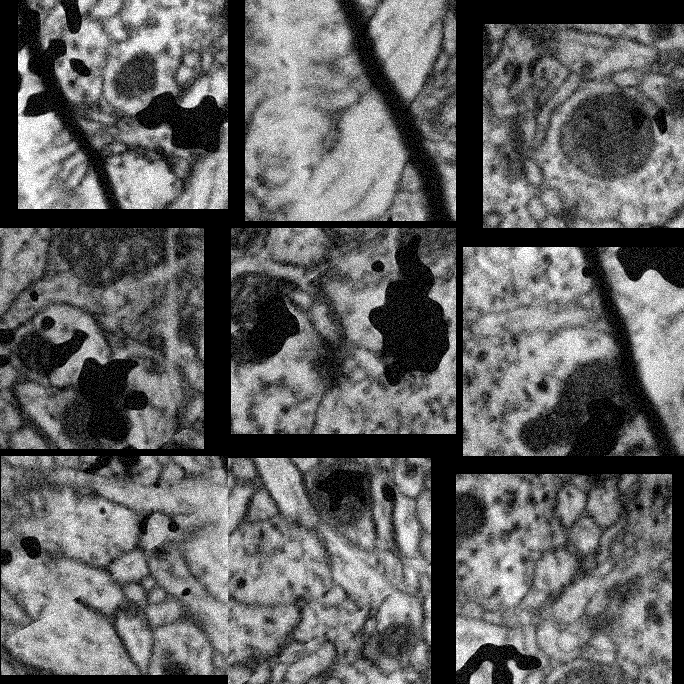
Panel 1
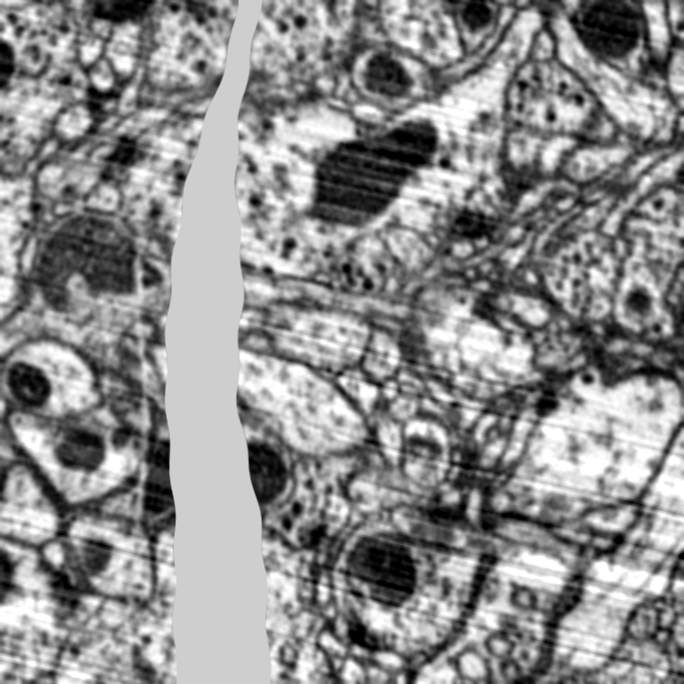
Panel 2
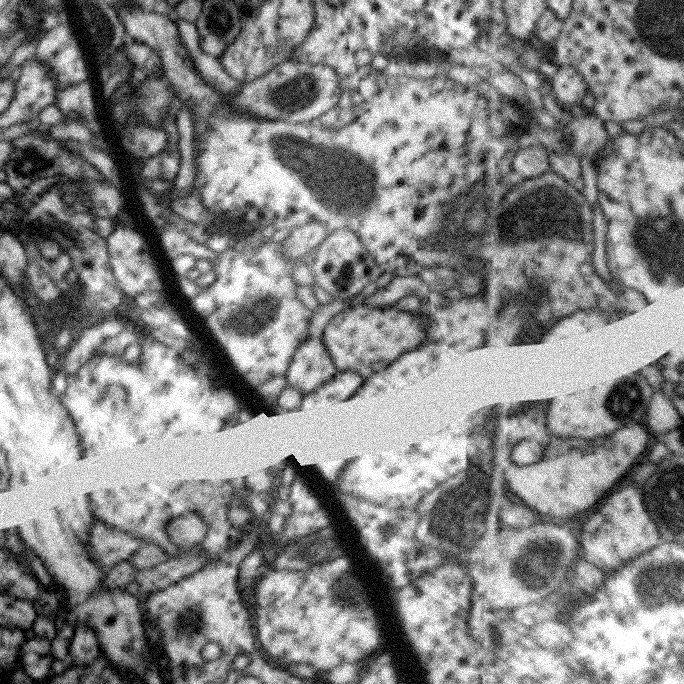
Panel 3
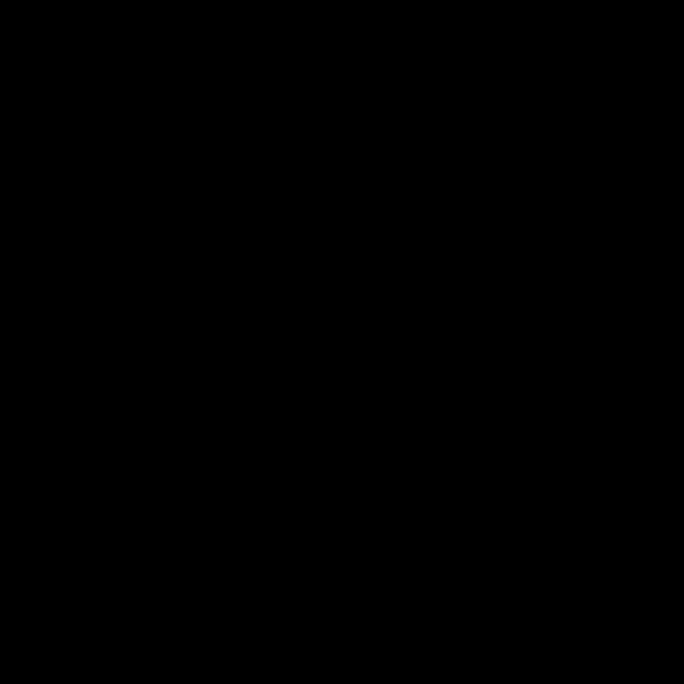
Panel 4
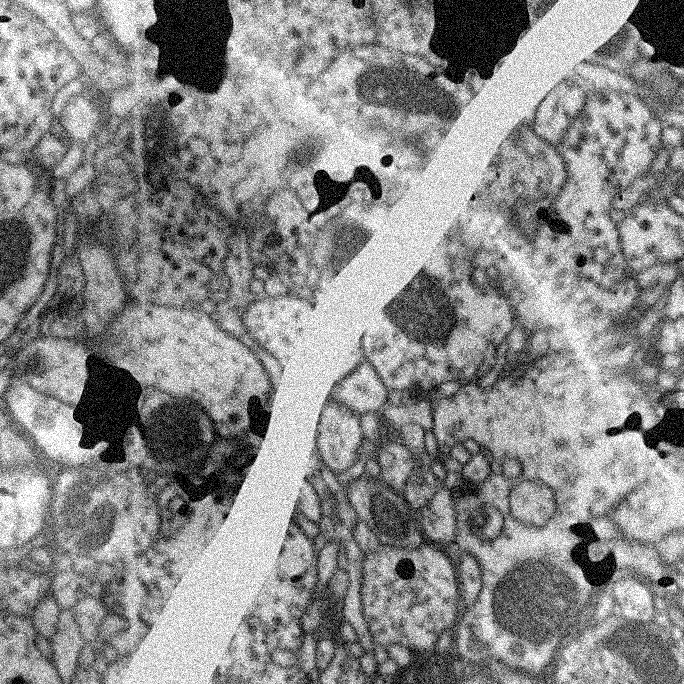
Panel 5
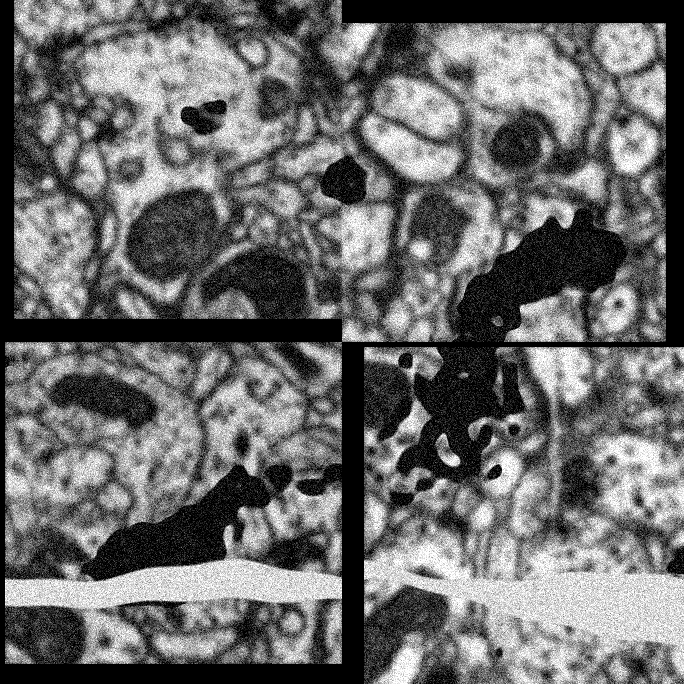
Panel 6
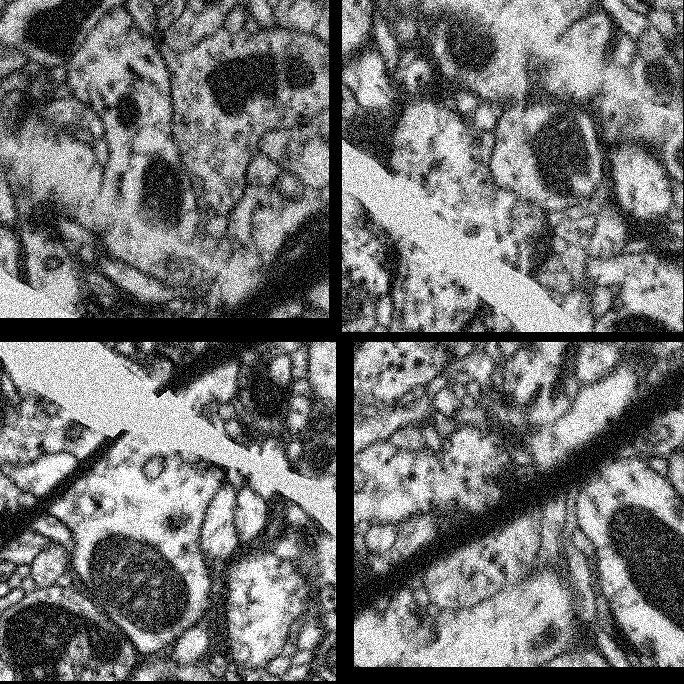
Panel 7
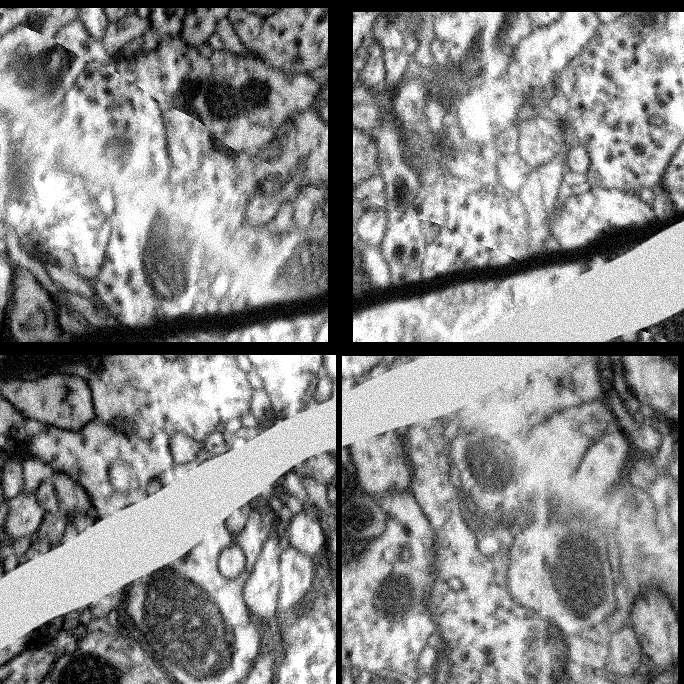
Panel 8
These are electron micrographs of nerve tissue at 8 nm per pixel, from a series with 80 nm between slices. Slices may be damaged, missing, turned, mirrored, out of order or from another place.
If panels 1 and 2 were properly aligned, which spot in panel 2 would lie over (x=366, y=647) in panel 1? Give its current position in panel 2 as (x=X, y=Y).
(x=675, y=165)

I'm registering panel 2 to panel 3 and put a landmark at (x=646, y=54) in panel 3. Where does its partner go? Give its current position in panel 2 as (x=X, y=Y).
(x=3, y=99)

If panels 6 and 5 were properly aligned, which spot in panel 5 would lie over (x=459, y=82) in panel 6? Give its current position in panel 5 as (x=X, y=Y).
(x=121, y=355)

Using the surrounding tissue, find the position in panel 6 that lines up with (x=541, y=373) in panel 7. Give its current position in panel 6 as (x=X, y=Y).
(x=559, y=375)

